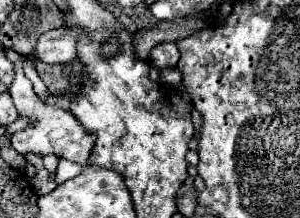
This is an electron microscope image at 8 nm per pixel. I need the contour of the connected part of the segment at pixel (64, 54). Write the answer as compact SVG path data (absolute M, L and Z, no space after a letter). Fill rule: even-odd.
M53 29L43 33L43 37L39 37L35 51L27 57L29 63L33 63L33 59L43 61L43 63L69 63L77 59L77 37L81 37L83 31L81 29Z

